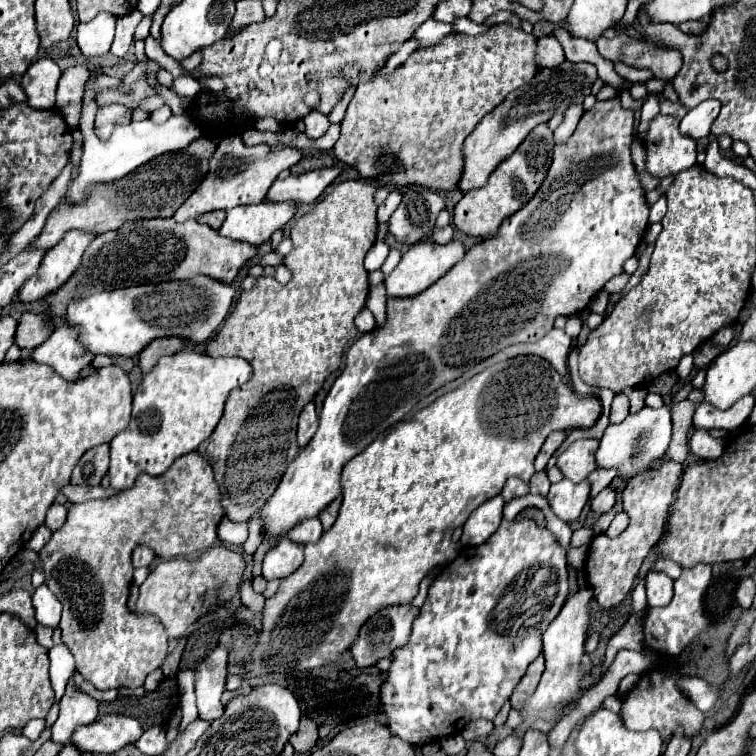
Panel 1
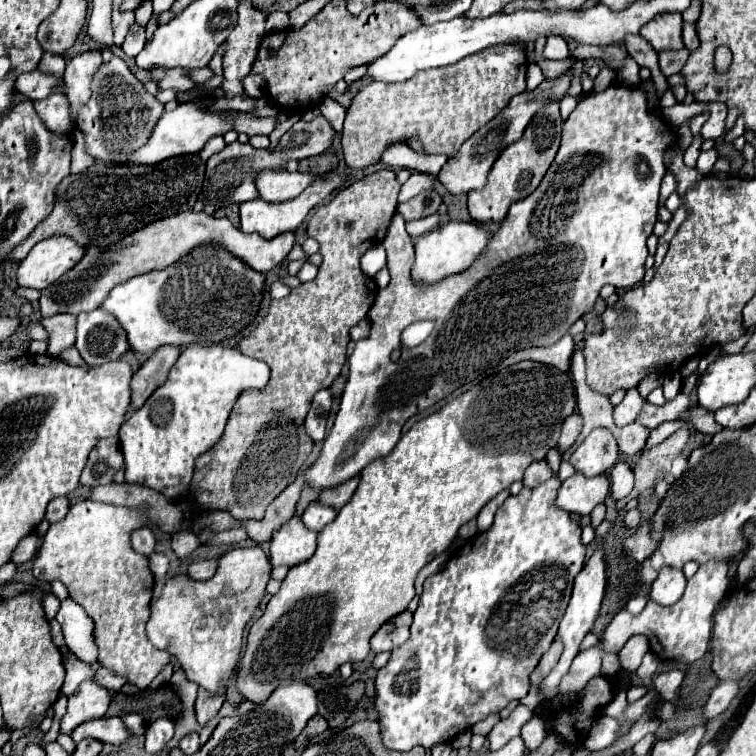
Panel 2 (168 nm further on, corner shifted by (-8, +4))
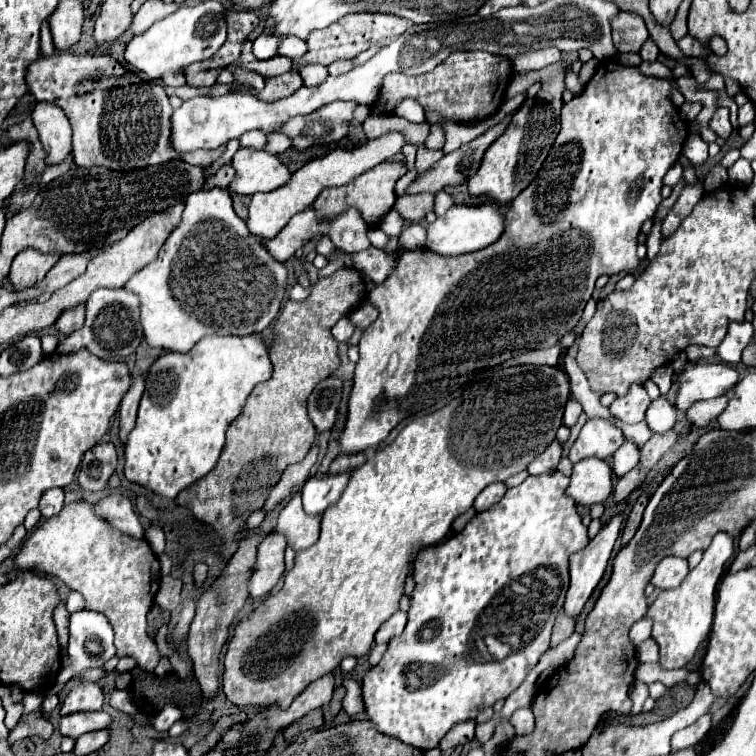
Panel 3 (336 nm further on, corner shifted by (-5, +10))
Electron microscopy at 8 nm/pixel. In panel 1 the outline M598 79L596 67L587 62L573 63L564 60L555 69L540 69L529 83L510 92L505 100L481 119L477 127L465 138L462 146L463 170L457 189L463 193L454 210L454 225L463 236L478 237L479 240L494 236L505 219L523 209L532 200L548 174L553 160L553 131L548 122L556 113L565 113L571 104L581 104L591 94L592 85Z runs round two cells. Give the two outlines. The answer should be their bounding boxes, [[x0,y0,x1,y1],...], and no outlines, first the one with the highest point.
[[457,60,597,193],[454,123,554,240]]

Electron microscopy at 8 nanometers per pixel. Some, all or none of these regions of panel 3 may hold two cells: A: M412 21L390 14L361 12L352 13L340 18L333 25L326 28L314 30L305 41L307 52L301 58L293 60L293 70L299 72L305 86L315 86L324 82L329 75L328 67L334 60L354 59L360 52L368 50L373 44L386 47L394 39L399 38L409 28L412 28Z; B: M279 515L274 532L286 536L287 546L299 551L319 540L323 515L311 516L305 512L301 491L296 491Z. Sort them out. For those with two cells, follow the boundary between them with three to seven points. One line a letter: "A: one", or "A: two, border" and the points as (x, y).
A: two, border (325, 67), (319, 63), (307, 63), (300, 66), (297, 71)
B: one

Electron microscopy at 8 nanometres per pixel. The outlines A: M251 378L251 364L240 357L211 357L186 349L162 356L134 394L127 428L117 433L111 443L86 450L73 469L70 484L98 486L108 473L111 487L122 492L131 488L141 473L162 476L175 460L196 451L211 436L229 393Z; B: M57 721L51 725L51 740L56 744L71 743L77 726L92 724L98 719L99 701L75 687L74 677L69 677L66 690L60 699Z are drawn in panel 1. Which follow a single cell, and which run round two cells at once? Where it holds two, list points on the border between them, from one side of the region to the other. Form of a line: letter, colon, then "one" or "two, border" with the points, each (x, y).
A: two, border (110, 443), (109, 458), (108, 472)
B: one

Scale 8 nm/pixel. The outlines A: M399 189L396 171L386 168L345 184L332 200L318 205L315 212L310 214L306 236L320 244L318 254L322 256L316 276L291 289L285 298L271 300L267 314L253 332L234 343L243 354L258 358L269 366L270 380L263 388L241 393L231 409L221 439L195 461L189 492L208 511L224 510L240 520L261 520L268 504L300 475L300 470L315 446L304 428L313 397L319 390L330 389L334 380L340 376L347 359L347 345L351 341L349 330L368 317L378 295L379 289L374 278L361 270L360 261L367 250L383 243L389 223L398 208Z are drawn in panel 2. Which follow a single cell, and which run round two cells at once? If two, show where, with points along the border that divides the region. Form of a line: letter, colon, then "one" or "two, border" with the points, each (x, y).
A: one

